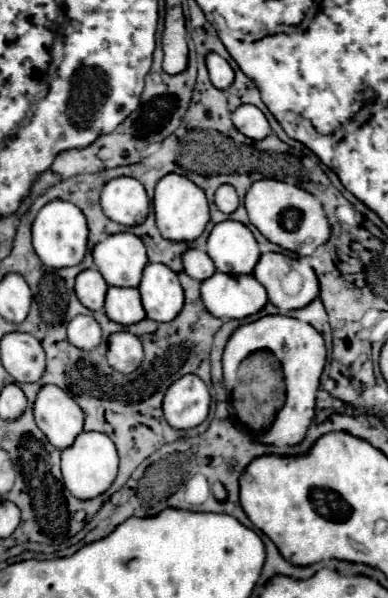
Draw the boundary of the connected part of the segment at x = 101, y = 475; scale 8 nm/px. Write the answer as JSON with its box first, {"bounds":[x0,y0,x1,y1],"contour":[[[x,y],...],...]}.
{"bounds":[61,431,119,501],"contour":[[[83,431],[83,433],[79,433],[79,437],[75,439],[75,445],[71,445],[71,449],[61,451],[63,483],[71,491],[71,495],[81,501],[95,499],[97,495],[105,493],[117,477],[117,465],[119,465],[117,449],[105,433]]]}

